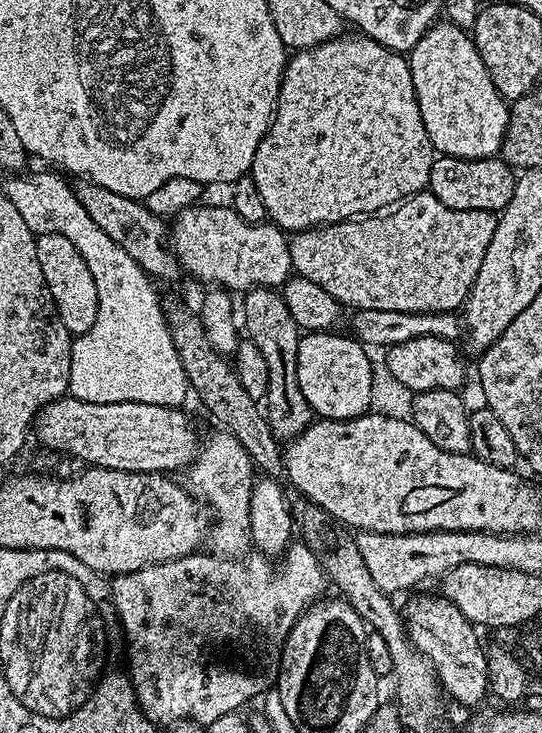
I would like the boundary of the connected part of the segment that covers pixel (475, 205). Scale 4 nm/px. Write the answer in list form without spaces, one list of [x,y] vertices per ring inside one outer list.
[[[437,155],[430,166],[427,191],[432,192],[442,206],[450,206],[450,210],[486,210],[499,214],[510,198],[514,198],[516,178],[512,165],[502,158],[467,160]]]

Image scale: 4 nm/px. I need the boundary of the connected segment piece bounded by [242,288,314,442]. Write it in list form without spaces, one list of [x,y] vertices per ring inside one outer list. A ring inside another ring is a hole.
[[[249,288],[243,293],[242,300],[243,331],[247,339],[252,340],[258,350],[262,350],[266,366],[270,366],[270,386],[266,397],[268,425],[277,440],[287,442],[305,432],[314,420],[310,402],[306,402],[306,394],[302,394],[302,386],[298,386],[298,346],[302,329],[294,322],[294,318],[290,318],[283,295],[275,288]]]

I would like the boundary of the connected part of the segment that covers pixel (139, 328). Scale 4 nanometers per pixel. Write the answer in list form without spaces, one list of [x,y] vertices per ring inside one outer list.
[[[32,172],[12,174],[2,184],[2,191],[14,202],[18,214],[26,221],[26,226],[34,234],[45,236],[53,232],[62,234],[78,246],[78,254],[86,258],[86,266],[90,266],[90,274],[94,274],[94,282],[98,290],[98,318],[94,318],[94,326],[86,330],[86,334],[75,337],[70,354],[70,382],[67,395],[82,402],[150,402],[158,406],[180,406],[190,396],[186,370],[182,370],[182,362],[178,358],[178,350],[174,346],[174,338],[168,329],[168,318],[164,315],[162,299],[156,293],[157,285],[144,273],[102,230],[94,223],[94,218],[86,214],[82,202],[78,202],[76,189],[71,183],[63,180],[63,175],[52,172]]]

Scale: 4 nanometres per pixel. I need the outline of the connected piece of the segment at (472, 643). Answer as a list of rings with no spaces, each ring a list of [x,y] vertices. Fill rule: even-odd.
[[[432,596],[414,597],[413,600],[410,601],[408,605],[406,606],[403,605],[402,615],[404,618],[404,626],[408,630],[409,640],[411,640],[412,645],[414,645],[414,647],[418,649],[420,653],[422,653],[422,655],[424,655],[426,659],[428,659],[431,662],[432,669],[435,670],[437,678],[440,679],[441,689],[443,689],[443,691],[447,693],[447,695],[449,692],[449,694],[452,695],[453,698],[456,699],[458,703],[465,704],[465,706],[468,708],[473,707],[472,709],[475,709],[477,706],[480,706],[480,705],[475,706],[475,704],[482,703],[484,700],[484,695],[487,697],[489,695],[490,689],[488,686],[488,654],[485,645],[483,646],[480,645],[479,634],[481,635],[481,633],[478,631],[477,625],[471,624],[471,622],[469,622],[469,620],[467,620],[465,616],[462,614],[462,610],[458,610],[458,608],[453,604],[451,604],[451,602],[449,602],[448,600],[445,600],[443,598],[437,598],[437,600],[435,600],[435,598]]]

